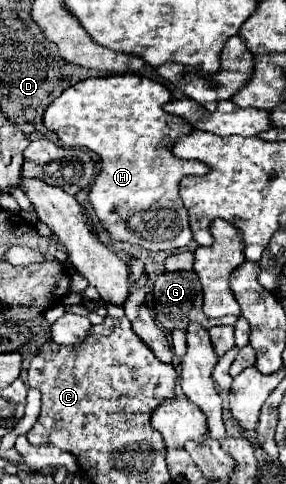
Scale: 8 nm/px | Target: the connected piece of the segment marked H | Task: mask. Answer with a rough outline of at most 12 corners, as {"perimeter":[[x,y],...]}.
{"perimeter":[[87,78],[43,114],[63,146],[99,156],[89,190],[115,242],[193,240],[179,182],[203,162],[169,90]]}

